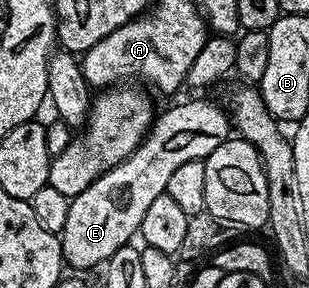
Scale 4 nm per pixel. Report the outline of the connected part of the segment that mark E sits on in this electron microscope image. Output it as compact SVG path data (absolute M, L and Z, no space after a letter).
M189 99L167 108L162 115L160 112L145 140L129 156L68 200L65 224L59 230L62 260L73 267L100 268L108 263L115 249L126 246L132 240L129 238L140 232L151 201L165 194L175 169L186 161L205 160L229 138L231 119L224 106L216 107L205 99Z

